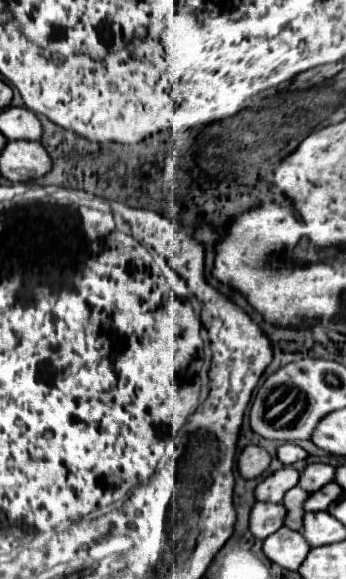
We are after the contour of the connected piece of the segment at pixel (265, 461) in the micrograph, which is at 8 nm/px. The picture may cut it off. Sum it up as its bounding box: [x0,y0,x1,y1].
[237,444,271,478]

